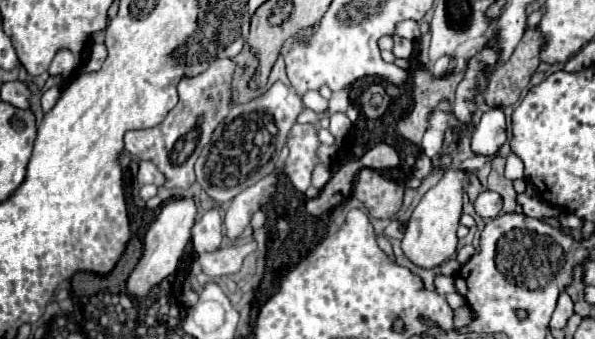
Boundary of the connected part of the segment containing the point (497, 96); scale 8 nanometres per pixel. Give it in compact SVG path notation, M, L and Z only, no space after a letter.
M535 27L523 35L511 59L495 69L495 73L489 77L489 83L483 91L483 101L489 107L503 109L519 99L521 91L529 85L529 79L539 65L541 45L543 39Z

